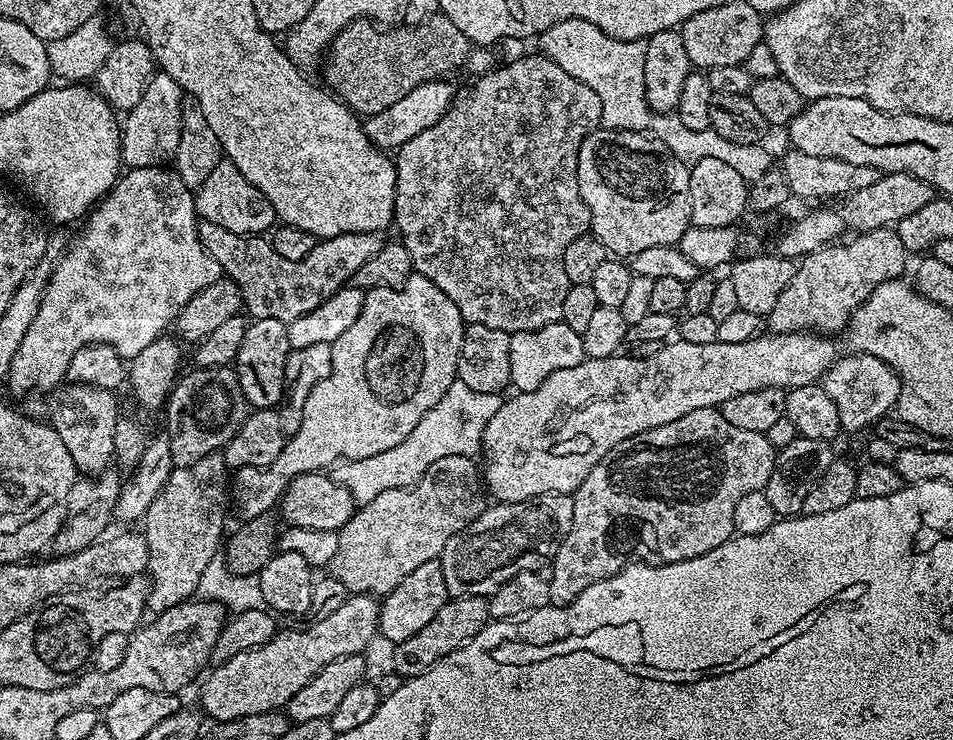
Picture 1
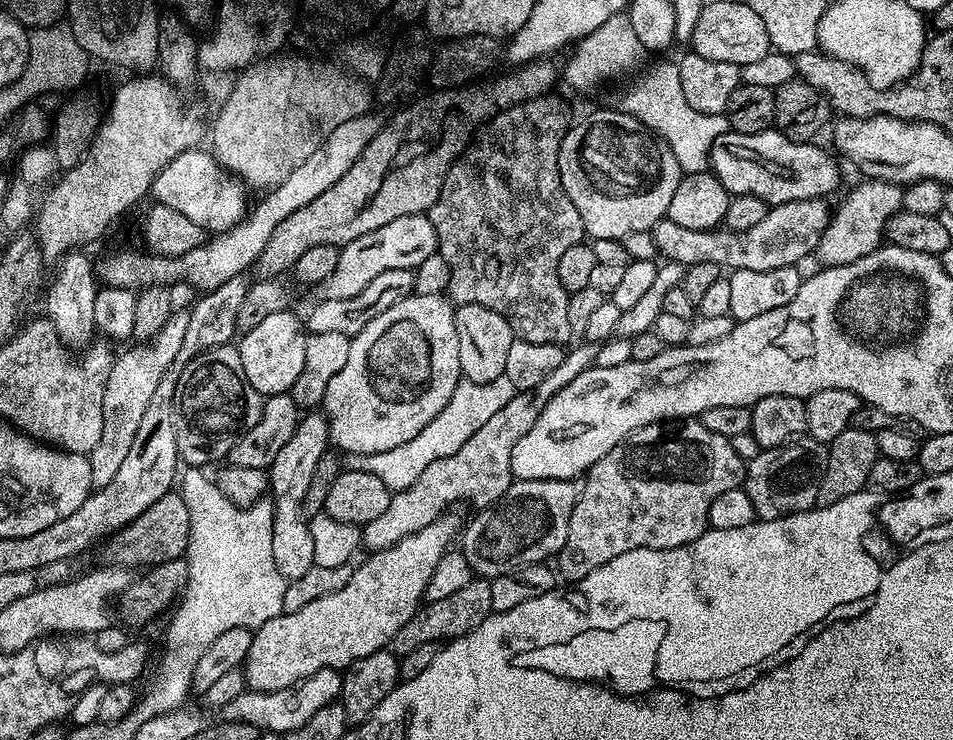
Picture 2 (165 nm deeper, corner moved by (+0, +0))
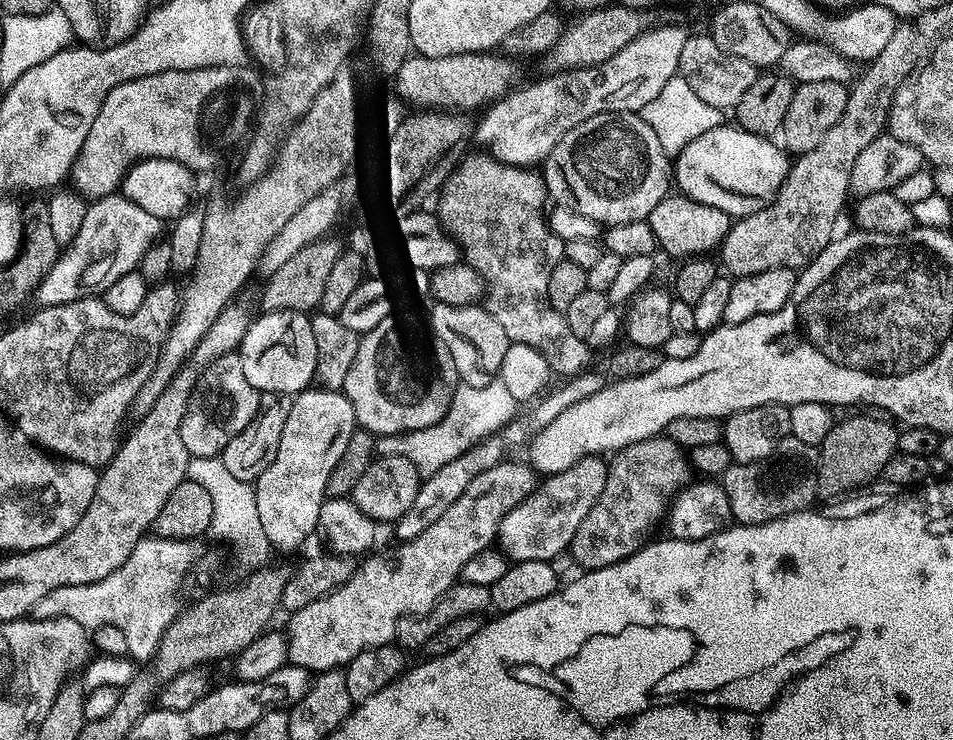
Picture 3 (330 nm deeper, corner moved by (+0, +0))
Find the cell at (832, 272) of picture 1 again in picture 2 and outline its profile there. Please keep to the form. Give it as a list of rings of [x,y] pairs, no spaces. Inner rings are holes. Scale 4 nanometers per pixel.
[[[886,180],[863,181],[840,206],[835,207],[834,215],[829,219],[826,230],[818,242],[814,256],[825,268],[842,266],[850,262],[858,262],[858,258],[866,258],[875,248],[881,247],[886,240],[886,229],[890,218],[904,206],[904,188],[899,184],[891,184]]]

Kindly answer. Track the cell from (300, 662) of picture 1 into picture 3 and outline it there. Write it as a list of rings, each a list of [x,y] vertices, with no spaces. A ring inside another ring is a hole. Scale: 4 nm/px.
[[[505,458],[498,466],[490,466],[490,470],[486,470],[486,474],[478,474],[478,478],[474,478],[474,482],[466,486],[462,498],[458,498],[458,502],[454,502],[454,506],[450,506],[450,510],[446,510],[446,514],[442,514],[442,518],[438,518],[434,526],[426,526],[426,530],[422,530],[418,538],[401,543],[396,546],[400,548],[394,549],[393,552],[384,552],[381,556],[369,555],[357,567],[350,582],[318,598],[318,602],[310,602],[310,606],[302,606],[302,610],[291,613],[289,620],[292,621],[289,622],[288,628],[286,627],[291,663],[302,666],[313,674],[331,668],[343,669],[355,656],[362,654],[362,650],[393,643],[396,639],[398,618],[425,616],[438,602],[438,598],[442,598],[442,594],[446,594],[446,590],[450,590],[450,586],[460,580],[460,571],[464,569],[466,562],[470,562],[474,554],[497,543],[500,524],[508,513],[513,512],[536,491],[537,469],[533,468],[531,463],[521,460]]]

